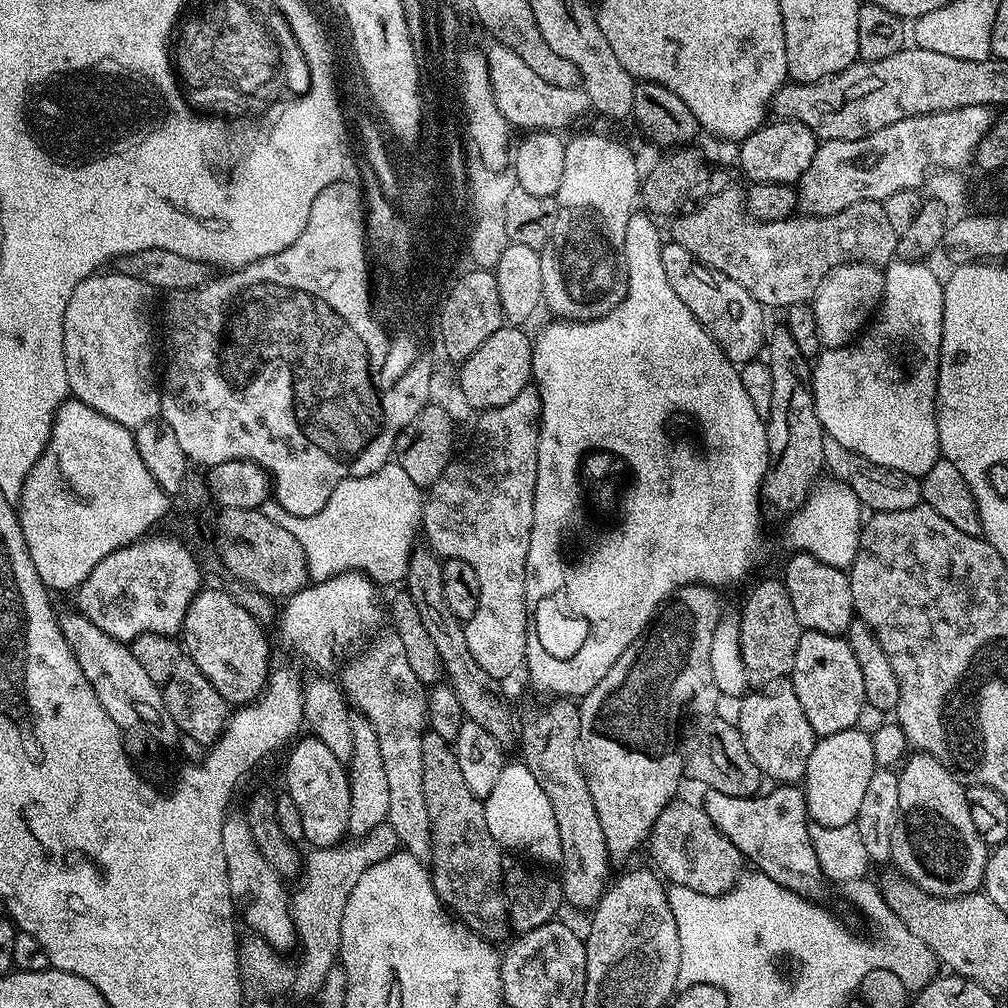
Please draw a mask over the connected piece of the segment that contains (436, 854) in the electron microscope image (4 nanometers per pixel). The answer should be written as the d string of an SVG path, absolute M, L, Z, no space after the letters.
M444 756L424 757L424 793L426 814L432 831L430 875L434 890L467 928L497 942L509 927L509 910L502 881L506 873L505 853L490 834L484 817L484 805L463 782L448 784L454 768Z

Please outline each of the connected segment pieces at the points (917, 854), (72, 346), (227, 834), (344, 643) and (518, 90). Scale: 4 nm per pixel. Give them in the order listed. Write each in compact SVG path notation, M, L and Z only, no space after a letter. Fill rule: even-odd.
M909 755L898 772L898 818L891 863L931 896L965 896L981 887L989 855L989 845L974 830L965 785L938 758Z
M101 270L78 282L64 319L69 393L98 414L133 430L160 416L162 388L152 357L152 296L153 289L138 278Z
M247 815L225 816L222 826L222 854L226 858L226 874L230 882L232 903L238 909L242 920L244 915L245 922L252 927L249 929L255 935L264 939L277 952L287 953L287 948L297 943L290 898L280 882L281 873L277 872L270 862L266 862L262 850L258 850L258 842L254 842L254 834L250 834Z
M343 572L329 580L309 583L298 594L287 597L280 616L280 644L300 648L300 656L312 668L328 668L336 660L336 648L348 648L368 636L380 624L377 585L362 572Z
M493 43L491 47L488 56L486 55L486 63L487 75L492 84L492 97L513 129L561 130L567 124L574 123L584 111L589 111L588 95L583 87L554 86L538 78L538 74L534 74L534 70L530 70L530 66L526 66L526 62L522 62L522 58L514 54L514 50L498 43Z

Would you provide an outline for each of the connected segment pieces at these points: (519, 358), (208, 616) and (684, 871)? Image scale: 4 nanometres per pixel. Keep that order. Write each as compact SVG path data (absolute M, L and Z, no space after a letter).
M502 326L470 358L459 365L460 392L464 400L475 410L487 410L506 406L520 392L529 387L532 380L532 340L520 326Z
M205 587L196 593L196 597L190 602L186 610L184 627L182 629L182 648L187 659L195 662L198 670L210 678L214 690L222 694L222 698L232 706L243 706L251 704L261 692L264 691L268 683L268 644L264 641L265 625L254 617L240 605L239 599L228 592L219 592L216 588Z
M683 798L672 800L654 822L650 845L655 869L671 885L681 884L707 896L722 896L740 879L742 857L726 835L722 834L699 804L687 804Z

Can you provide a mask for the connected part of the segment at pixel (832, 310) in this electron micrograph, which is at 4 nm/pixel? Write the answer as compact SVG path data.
M843 264L841 268L835 268L824 279L810 304L821 345L830 349L842 348L853 343L869 323L873 313L879 309L883 299L884 274L877 265Z

